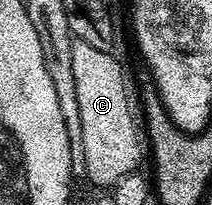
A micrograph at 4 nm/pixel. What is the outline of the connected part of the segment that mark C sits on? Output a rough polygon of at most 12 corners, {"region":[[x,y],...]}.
{"region":[[71,49],[83,174],[112,189],[142,166],[113,51]]}

